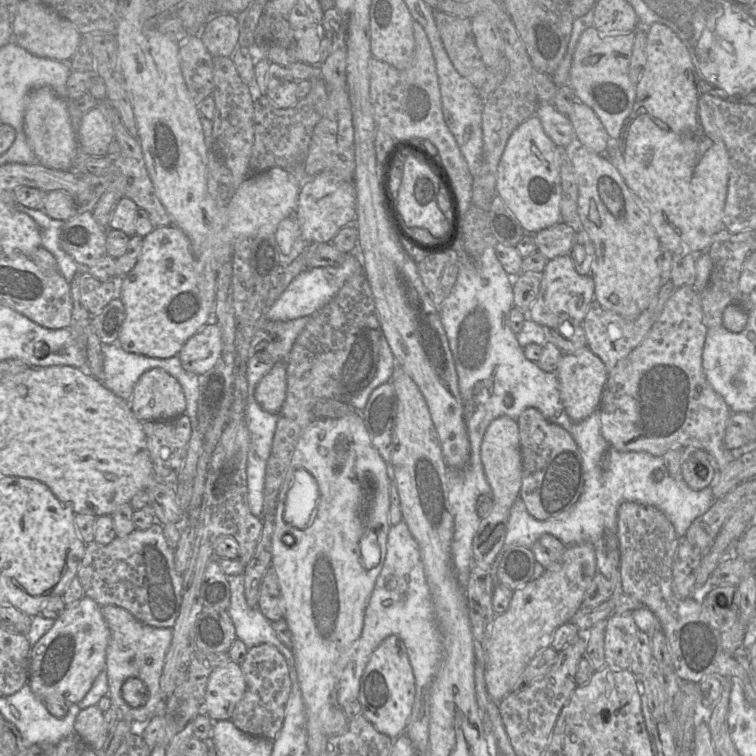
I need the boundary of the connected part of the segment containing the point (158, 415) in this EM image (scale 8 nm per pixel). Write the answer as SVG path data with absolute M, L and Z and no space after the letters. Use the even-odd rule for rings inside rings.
M153 368L141 375L129 404L141 422L174 419L186 410L186 398L180 383L161 368Z

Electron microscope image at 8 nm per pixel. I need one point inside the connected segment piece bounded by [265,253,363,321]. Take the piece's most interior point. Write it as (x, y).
(312, 289)

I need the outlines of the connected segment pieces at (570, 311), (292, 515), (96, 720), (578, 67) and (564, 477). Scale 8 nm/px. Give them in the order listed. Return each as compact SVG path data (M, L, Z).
M569 254L555 257L547 261L541 274L539 293L527 313L527 318L545 328L555 328L568 317L583 323L589 306L595 299L594 293L595 283L593 277L590 274L578 274Z
M305 470L296 471L287 493L285 522L295 529L306 527L314 515L318 499L319 491L315 479Z
M97 704L80 710L74 722L74 733L95 751L103 747L109 732L104 723L104 713Z
M592 26L581 34L572 57L568 84L576 99L596 113L611 139L620 138L624 120L631 113L635 103L636 86L629 78L629 65L634 42L635 32L601 33Z
M536 408L525 409L517 421L522 456L520 498L536 520L554 518L569 510L582 493L584 469L579 447L569 432L547 420Z

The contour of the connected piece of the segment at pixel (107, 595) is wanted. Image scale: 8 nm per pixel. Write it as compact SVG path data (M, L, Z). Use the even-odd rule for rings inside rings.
M154 523L146 530L134 529L124 537L115 536L107 545L91 541L85 546L85 554L77 571L77 578L84 596L94 600L99 606L115 605L128 611L140 622L157 627L172 628L178 617L183 577L175 568L175 550L171 549L163 536L162 525Z

